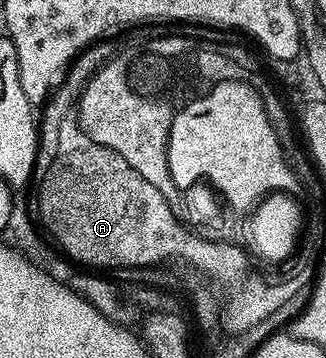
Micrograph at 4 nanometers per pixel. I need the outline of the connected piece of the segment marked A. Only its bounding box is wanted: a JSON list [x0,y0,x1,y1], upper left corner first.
[36,39,303,329]

